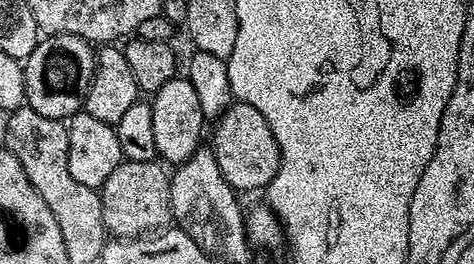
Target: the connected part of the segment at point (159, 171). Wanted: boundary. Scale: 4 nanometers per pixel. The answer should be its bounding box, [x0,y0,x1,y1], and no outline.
[102,160,172,239]

